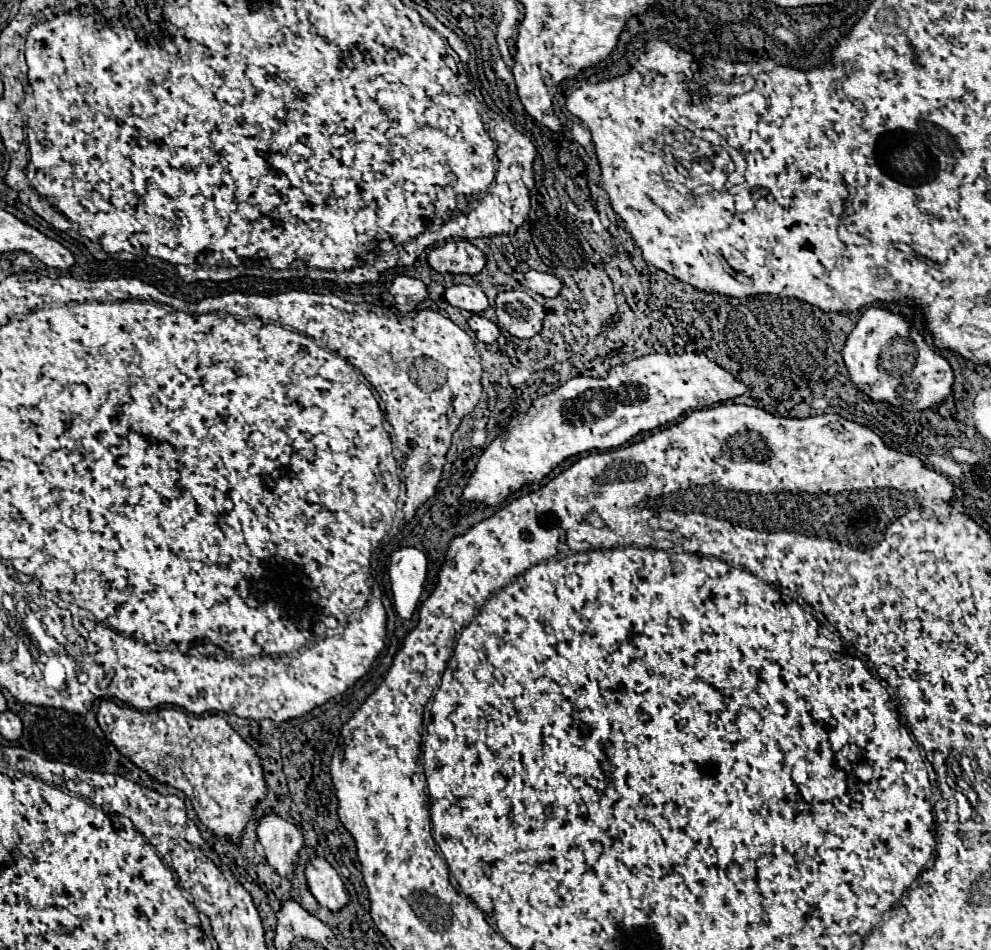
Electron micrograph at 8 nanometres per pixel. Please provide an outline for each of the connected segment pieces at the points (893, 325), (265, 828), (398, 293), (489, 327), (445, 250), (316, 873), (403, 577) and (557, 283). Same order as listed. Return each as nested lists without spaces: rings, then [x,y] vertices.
[[[867,308],[849,334],[843,360],[853,388],[873,402],[887,402],[901,410],[925,410],[939,406],[951,394],[953,370],[949,362],[929,348],[921,334],[907,330],[907,320],[881,308]]]
[[[269,814],[261,818],[257,836],[265,848],[265,858],[271,868],[275,868],[281,878],[291,880],[299,852],[303,848],[303,834],[297,830],[297,826],[277,814]]]
[[[397,276],[391,284],[389,294],[393,296],[395,308],[403,314],[409,314],[411,310],[415,310],[423,300],[427,300],[427,286],[417,280],[417,278],[409,278],[409,276]]]
[[[473,314],[469,318],[469,328],[475,332],[477,340],[481,340],[485,344],[491,344],[491,342],[495,342],[499,338],[497,324],[487,320],[487,318],[483,318],[483,316],[479,316],[479,314]]]
[[[449,240],[443,246],[435,246],[429,252],[427,262],[433,270],[441,274],[449,272],[449,274],[475,276],[483,270],[483,266],[487,264],[487,258],[469,240]]]
[[[321,856],[313,858],[305,870],[305,876],[307,876],[311,894],[317,898],[321,906],[329,908],[331,912],[339,912],[351,902],[351,896],[343,880],[339,878],[335,868],[325,858]]]
[[[401,548],[391,556],[389,566],[395,608],[401,618],[411,618],[417,608],[419,596],[423,592],[423,582],[427,576],[427,558],[417,548]]]
[[[529,270],[525,274],[525,280],[527,280],[527,288],[545,296],[545,298],[555,298],[563,284],[559,278],[555,278],[553,274],[545,274],[545,272],[537,272],[537,270]]]

